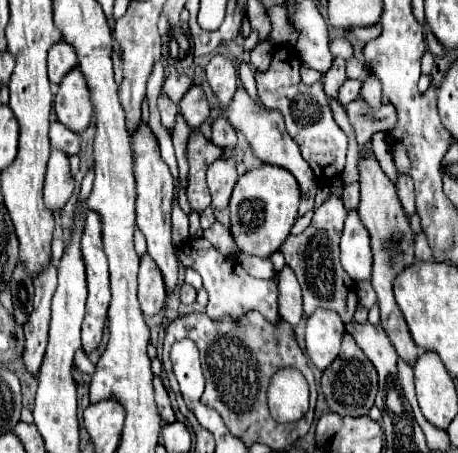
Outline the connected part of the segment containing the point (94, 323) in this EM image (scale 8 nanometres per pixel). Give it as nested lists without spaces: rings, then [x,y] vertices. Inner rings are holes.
[[[87,209],[87,213],[85,213],[85,225],[83,225],[83,235],[81,235],[81,255],[83,255],[83,261],[85,261],[85,275],[87,275],[87,289],[89,289],[87,315],[85,315],[85,321],[83,321],[81,343],[83,343],[83,351],[91,353],[101,343],[103,327],[105,327],[105,321],[107,321],[107,307],[109,307],[109,299],[111,299],[107,257],[103,253],[103,243],[101,243],[101,217],[91,209]]]

